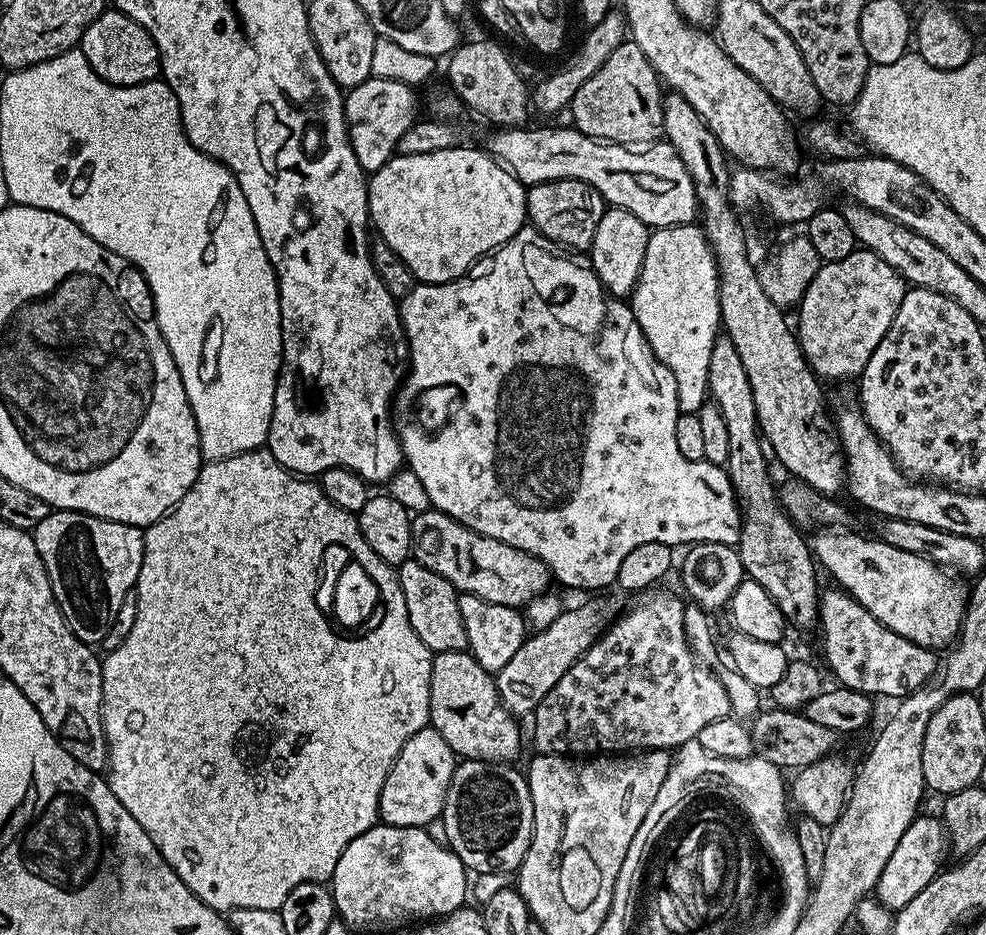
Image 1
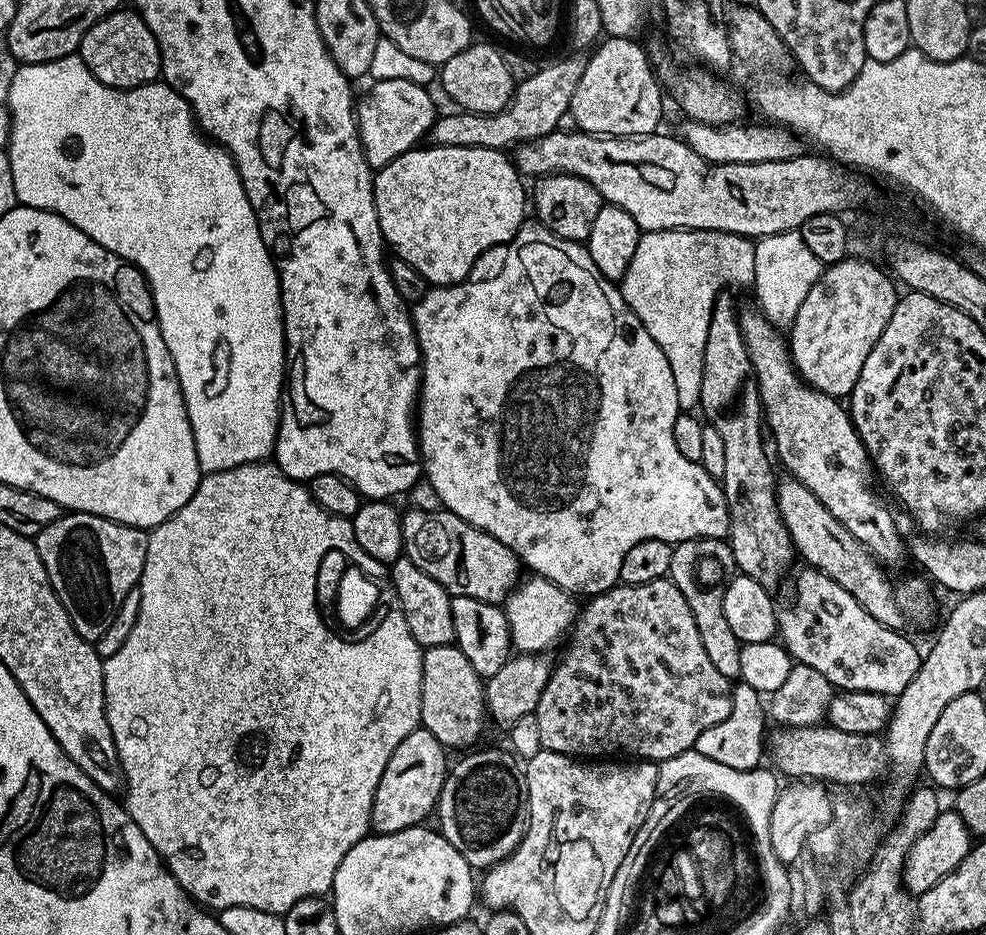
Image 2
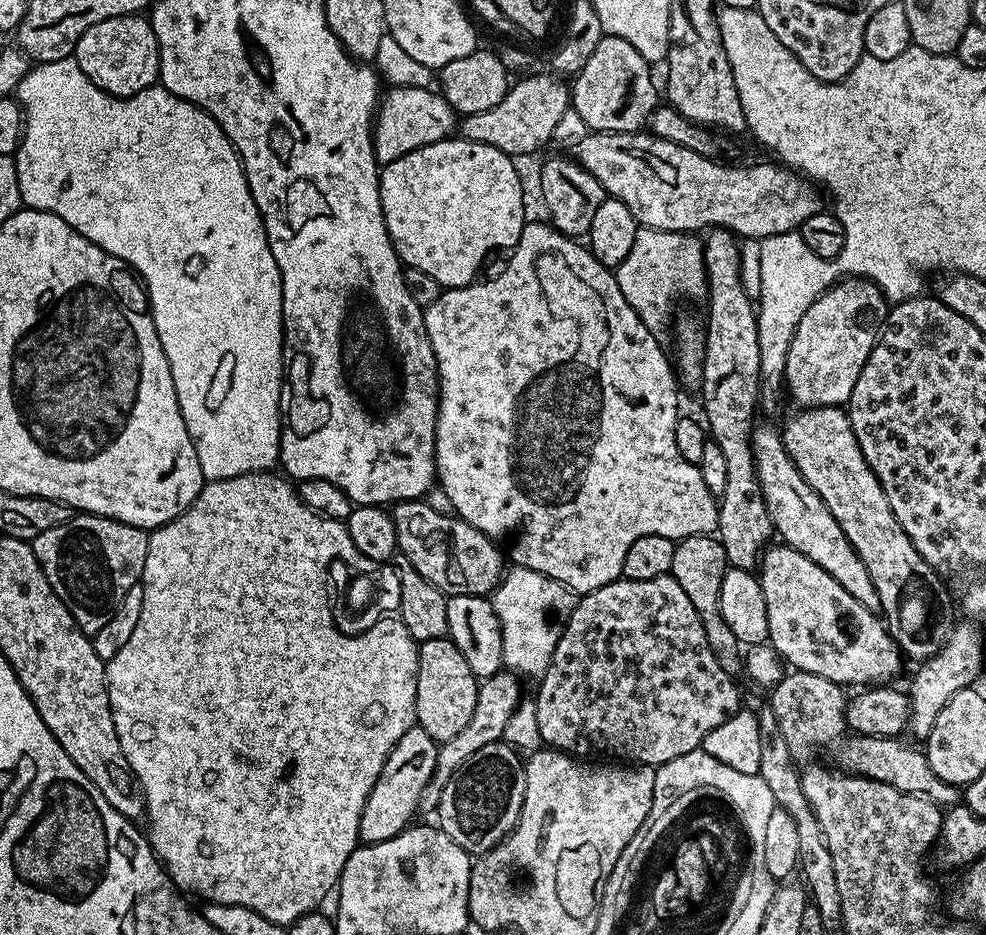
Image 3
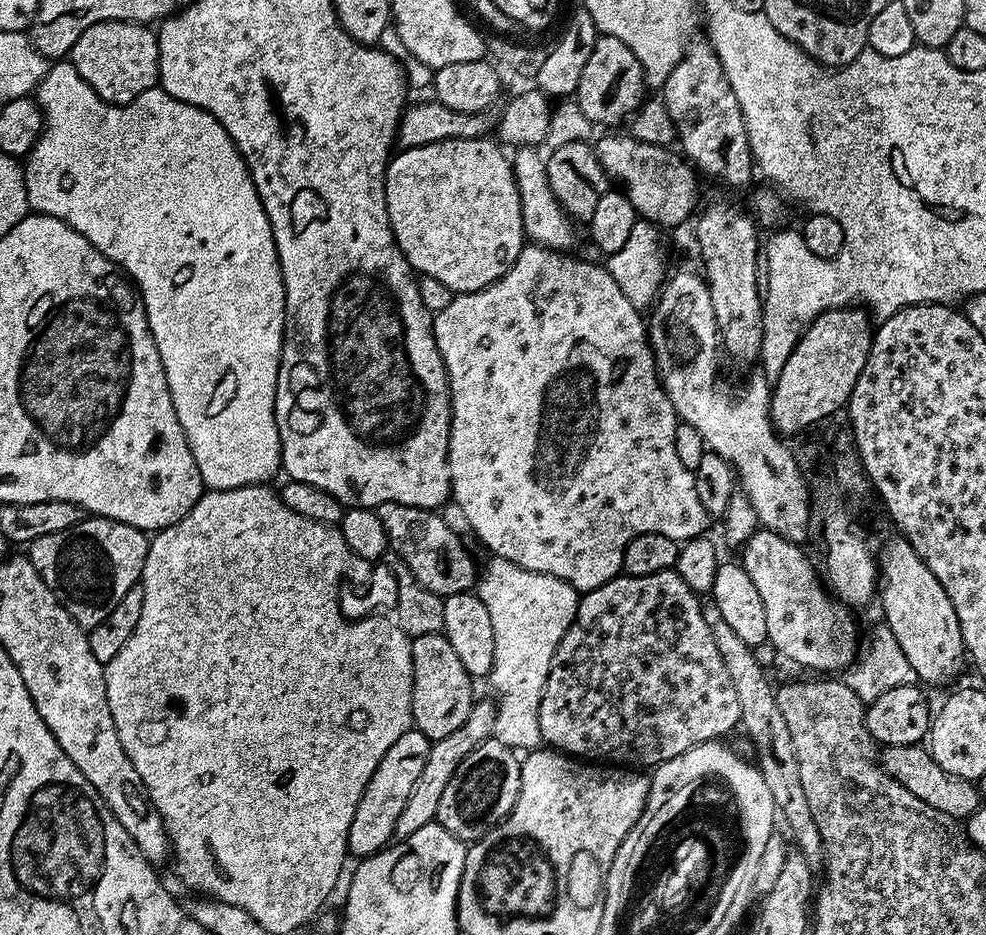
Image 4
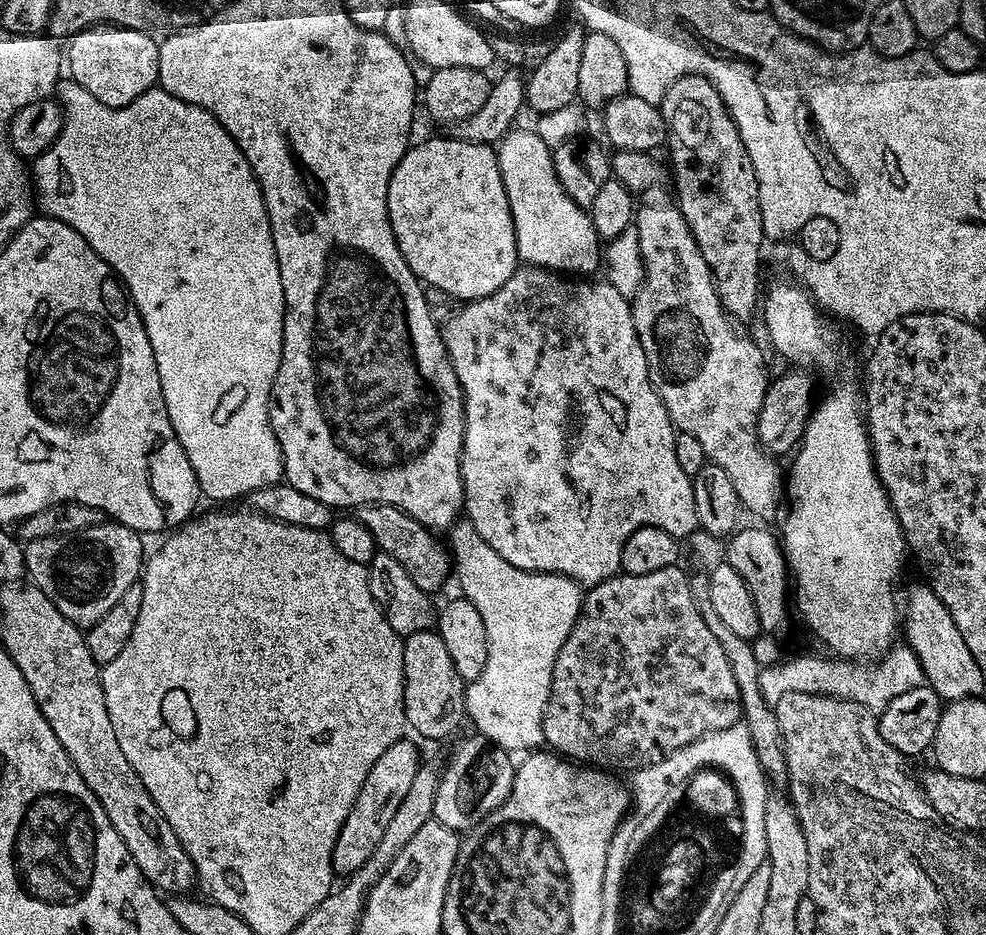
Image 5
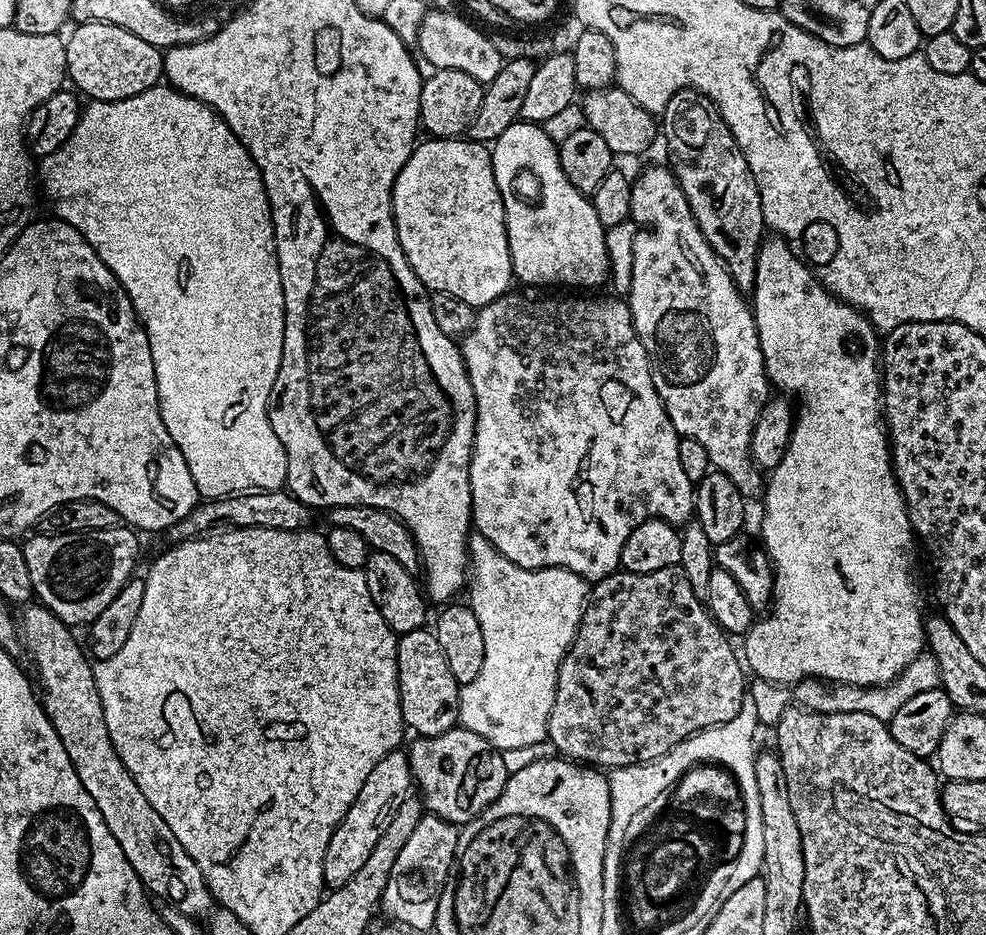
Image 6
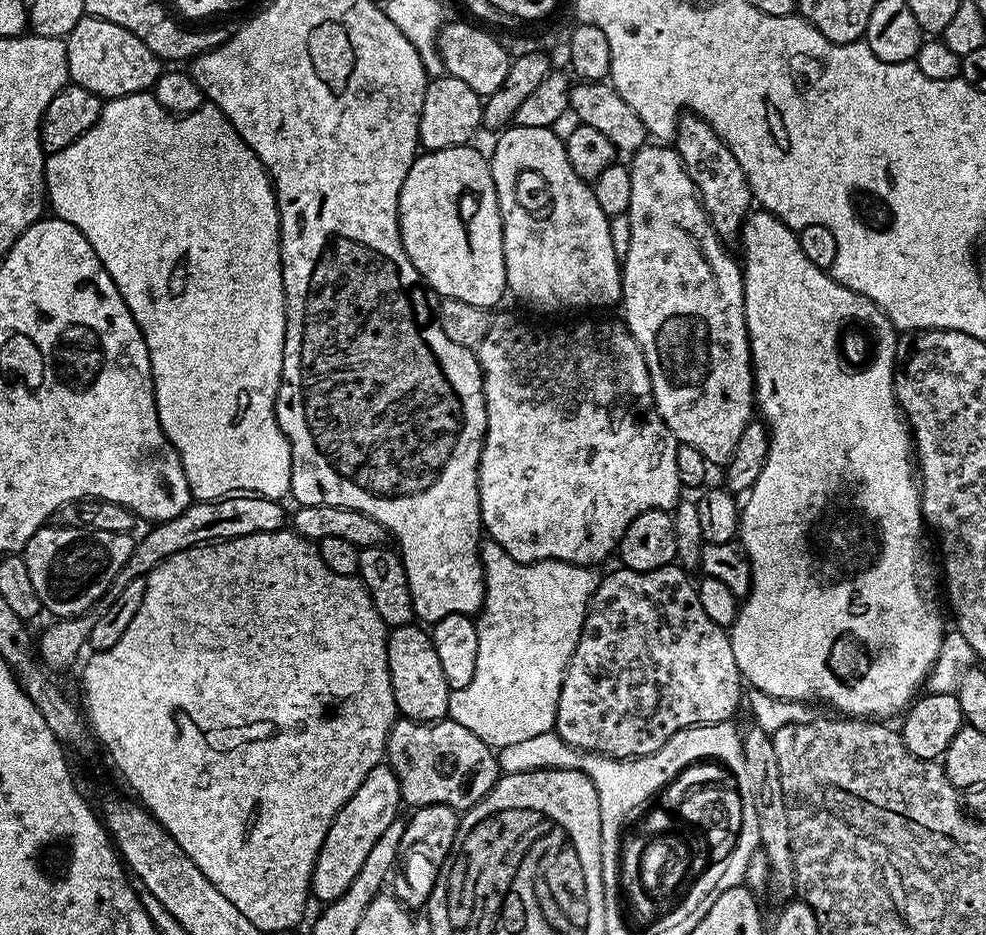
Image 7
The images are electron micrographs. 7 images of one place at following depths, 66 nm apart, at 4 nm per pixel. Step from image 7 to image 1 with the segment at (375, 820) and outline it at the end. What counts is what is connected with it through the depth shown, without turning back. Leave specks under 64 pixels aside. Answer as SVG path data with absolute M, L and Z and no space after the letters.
M436 728L418 730L404 743L390 774L386 774L386 782L382 782L379 819L403 828L424 828L431 820L439 821L457 763L456 753L446 746L446 738Z

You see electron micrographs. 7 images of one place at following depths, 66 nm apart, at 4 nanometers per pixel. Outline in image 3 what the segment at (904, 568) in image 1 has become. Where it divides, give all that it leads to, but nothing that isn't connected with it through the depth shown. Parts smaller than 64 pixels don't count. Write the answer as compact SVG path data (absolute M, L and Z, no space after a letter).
M757 427L752 433L752 453L756 463L756 473L760 489L766 502L766 510L772 519L775 535L789 548L798 550L810 558L810 562L818 562L826 574L833 576L844 589L862 606L879 609L878 594L874 590L874 582L870 582L870 574L866 574L866 566L862 566L862 558L850 546L846 534L842 534L842 526L826 510L822 498L798 474L798 466L786 454L784 437L779 431L772 428Z

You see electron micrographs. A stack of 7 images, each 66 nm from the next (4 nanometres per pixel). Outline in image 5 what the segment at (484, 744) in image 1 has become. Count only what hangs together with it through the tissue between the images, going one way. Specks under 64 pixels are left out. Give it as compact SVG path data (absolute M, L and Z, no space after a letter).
M439 631L410 634L403 637L403 641L404 719L407 727L417 732L417 737L440 740L450 735L460 723L465 723L466 681L454 668L450 654L446 654L446 642L442 642Z

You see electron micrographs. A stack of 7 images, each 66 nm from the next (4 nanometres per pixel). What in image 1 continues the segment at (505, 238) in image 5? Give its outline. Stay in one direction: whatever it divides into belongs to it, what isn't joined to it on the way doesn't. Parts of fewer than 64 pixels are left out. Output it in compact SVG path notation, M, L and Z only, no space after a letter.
M468 147L434 150L434 154L410 154L409 156L397 154L386 162L386 166L382 166L382 170L371 173L368 182L368 219L371 227L374 229L375 235L384 240L386 246L390 246L390 250L394 250L394 254L398 254L398 258L402 258L402 262L406 262L406 266L419 283L445 284L451 280L457 280L459 276L465 275L471 269L468 267L479 256L486 255L485 257L487 257L489 254L495 253L496 249L501 248L512 236L516 236L520 228L525 227L528 215L528 194L525 185L515 180L493 156L488 155L487 151L480 149L479 152L476 148Z

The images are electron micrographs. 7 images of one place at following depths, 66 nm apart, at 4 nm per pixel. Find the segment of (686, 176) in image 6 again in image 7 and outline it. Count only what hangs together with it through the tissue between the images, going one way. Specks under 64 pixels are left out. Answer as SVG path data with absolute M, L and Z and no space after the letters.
M684 114L677 119L674 147L684 163L686 174L694 182L696 193L700 195L700 205L704 207L712 229L721 241L729 242L735 236L737 239L754 204L746 174L742 166L738 166L738 158L734 158L718 133L701 116L695 114Z

